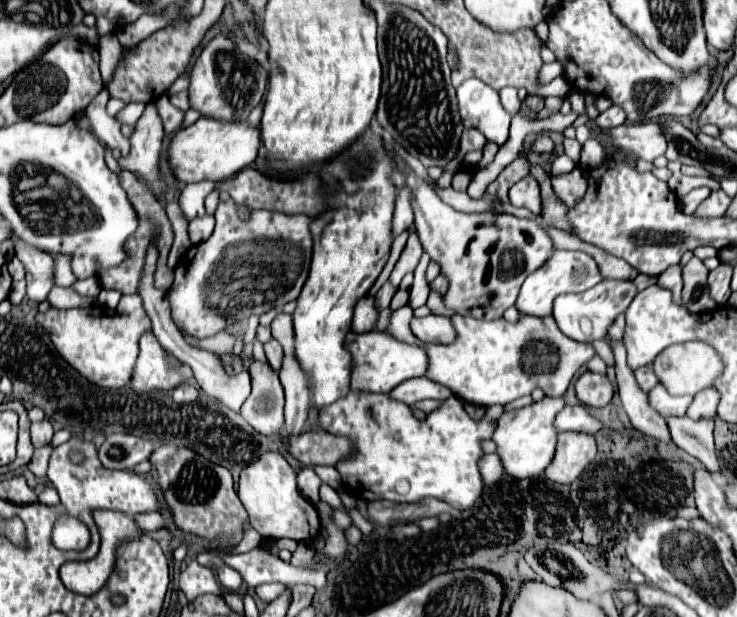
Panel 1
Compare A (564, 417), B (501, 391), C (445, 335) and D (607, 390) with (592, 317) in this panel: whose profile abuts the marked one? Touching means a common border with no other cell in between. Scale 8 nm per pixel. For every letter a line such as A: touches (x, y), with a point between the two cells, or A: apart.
A: apart
B: touches (566, 334)
C: apart
D: apart

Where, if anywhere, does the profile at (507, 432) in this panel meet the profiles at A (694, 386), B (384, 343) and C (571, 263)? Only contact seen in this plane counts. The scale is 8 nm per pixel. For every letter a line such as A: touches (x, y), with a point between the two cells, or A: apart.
A: apart
B: apart
C: apart

